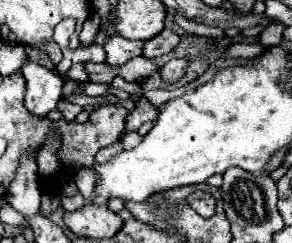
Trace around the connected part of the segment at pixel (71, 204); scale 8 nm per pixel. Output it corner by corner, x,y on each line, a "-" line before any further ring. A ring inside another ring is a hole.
77,191
74,197
66,197
63,201
61,200
61,205
66,211
72,212
84,206
85,199
79,193
79,191

